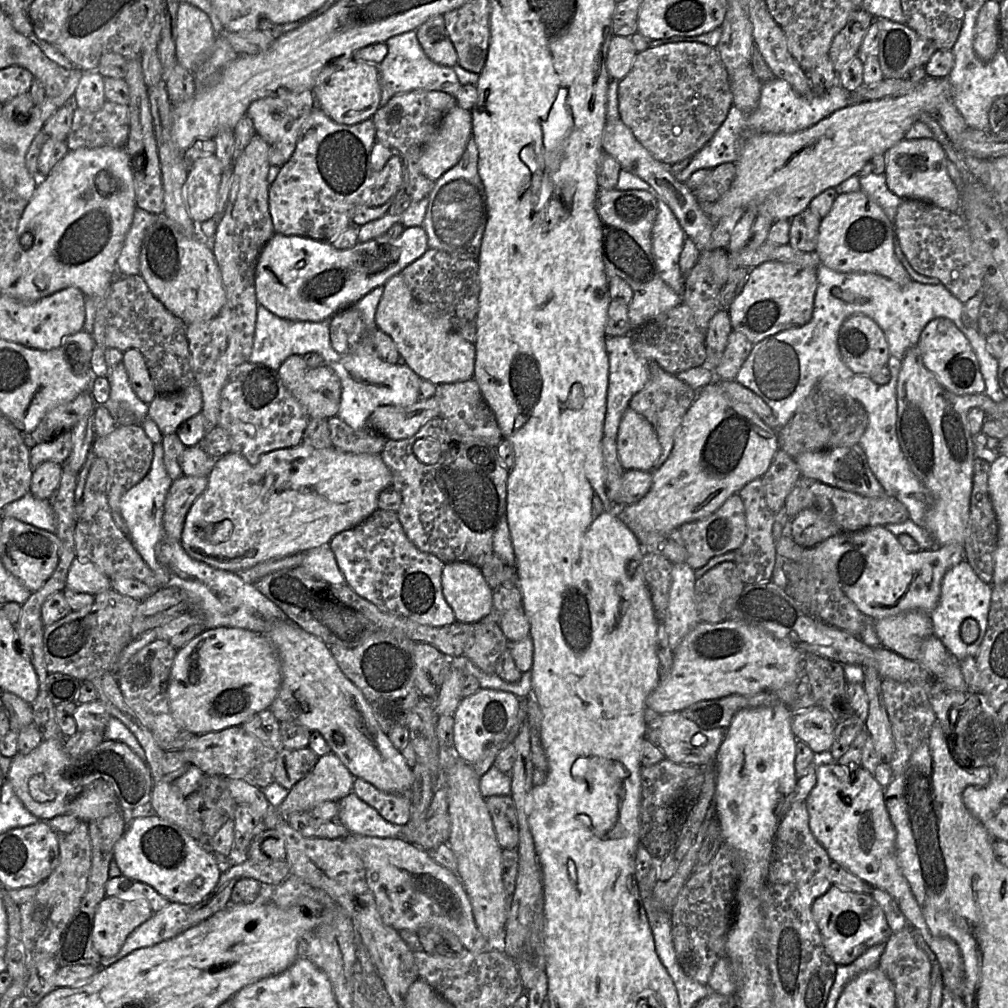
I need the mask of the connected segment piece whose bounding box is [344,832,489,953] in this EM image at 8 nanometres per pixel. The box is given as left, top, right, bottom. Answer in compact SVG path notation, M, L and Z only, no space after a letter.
M349 833L345 838L361 858L369 888L374 894L377 909L383 922L396 931L407 929L417 932L421 928L439 927L453 932L465 950L478 953L488 949L488 941L477 928L472 905L457 874L439 865L429 852L409 843L403 837L379 838Z

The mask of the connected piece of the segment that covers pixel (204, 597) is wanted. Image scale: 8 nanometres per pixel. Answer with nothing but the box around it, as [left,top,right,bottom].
[121,442,288,634]

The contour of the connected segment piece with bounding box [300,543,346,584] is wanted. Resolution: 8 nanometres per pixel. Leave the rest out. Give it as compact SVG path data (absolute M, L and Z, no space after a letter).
M329 543L310 549L303 554L304 557L300 566L313 576L331 584L346 583Z

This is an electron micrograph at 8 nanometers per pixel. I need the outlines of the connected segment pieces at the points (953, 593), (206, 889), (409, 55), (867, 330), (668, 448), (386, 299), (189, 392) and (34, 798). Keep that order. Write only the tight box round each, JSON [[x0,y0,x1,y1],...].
[[930,559,992,661],[113,815,221,905],[378,30,461,97],[838,314,890,374],[629,363,697,469],[376,275,475,385],[148,382,202,435],[7,739,154,823]]

